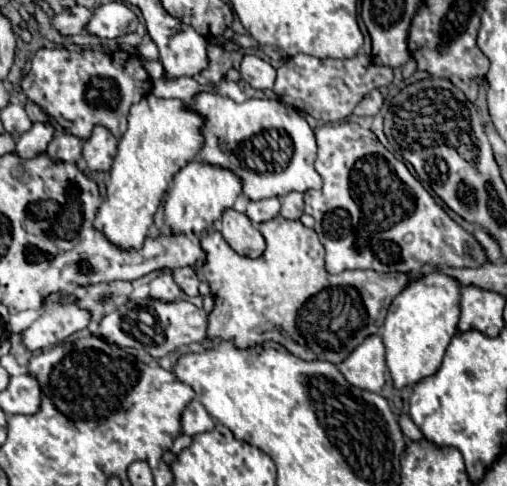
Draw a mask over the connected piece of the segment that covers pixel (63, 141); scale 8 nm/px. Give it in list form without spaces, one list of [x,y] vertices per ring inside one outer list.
[[[59,134],[55,136],[49,146],[47,146],[47,154],[53,158],[53,160],[61,160],[61,162],[77,162],[81,160],[81,140],[73,134]]]

